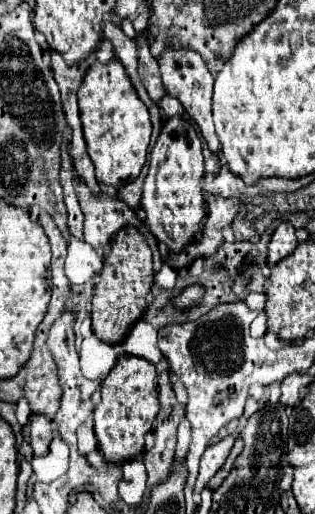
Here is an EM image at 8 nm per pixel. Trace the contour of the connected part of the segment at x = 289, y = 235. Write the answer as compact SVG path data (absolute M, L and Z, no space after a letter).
M281 223L275 229L275 233L273 233L271 241L269 241L269 257L267 257L269 267L273 267L283 257L291 255L297 245L299 245L299 241L295 237L295 227L291 223Z

